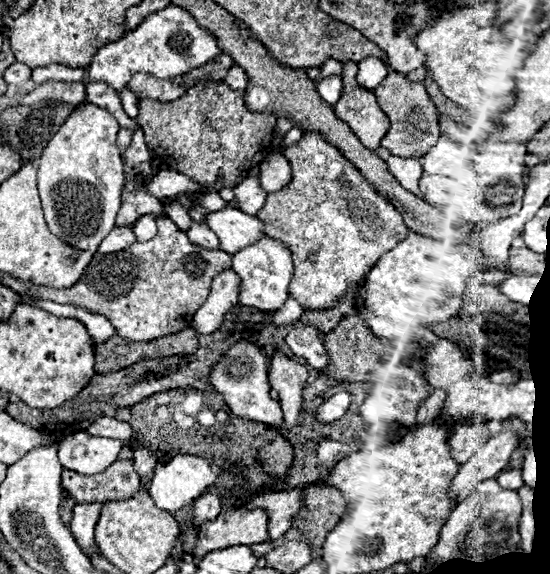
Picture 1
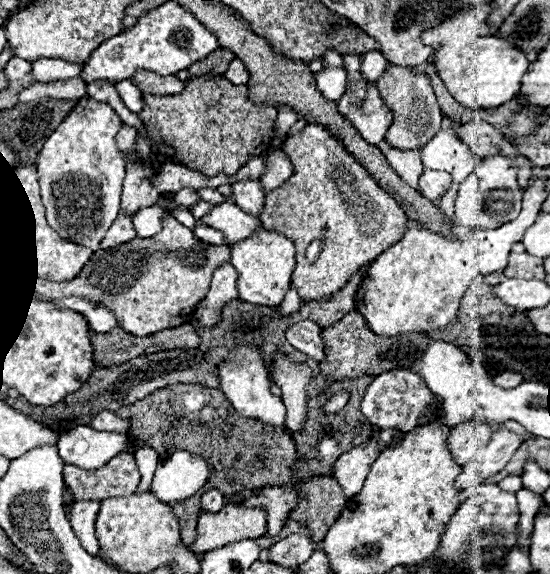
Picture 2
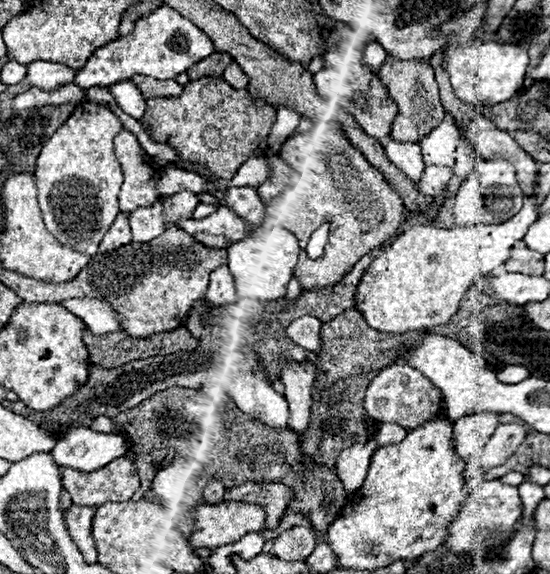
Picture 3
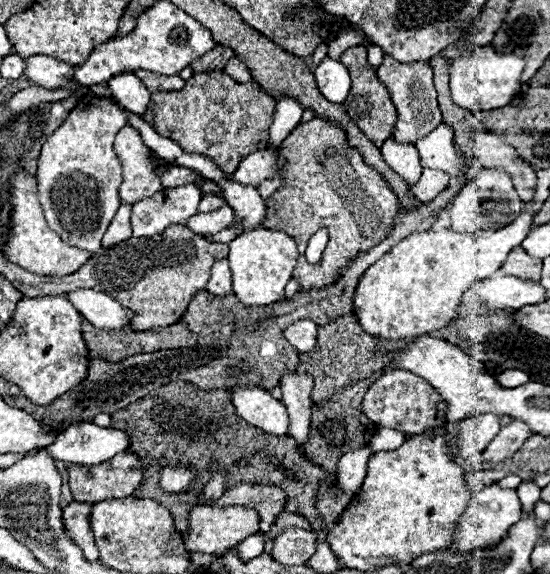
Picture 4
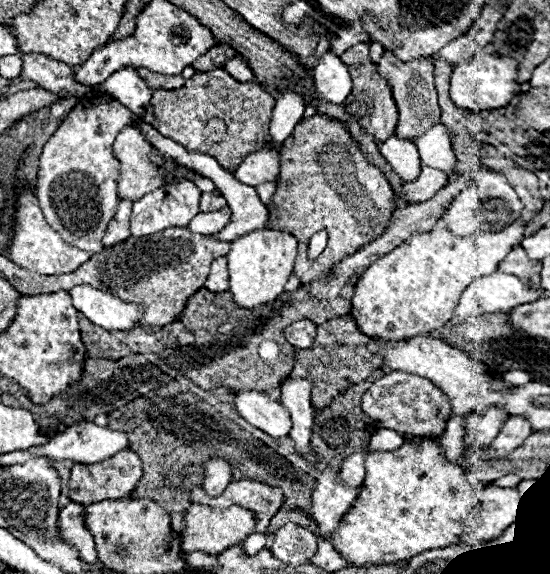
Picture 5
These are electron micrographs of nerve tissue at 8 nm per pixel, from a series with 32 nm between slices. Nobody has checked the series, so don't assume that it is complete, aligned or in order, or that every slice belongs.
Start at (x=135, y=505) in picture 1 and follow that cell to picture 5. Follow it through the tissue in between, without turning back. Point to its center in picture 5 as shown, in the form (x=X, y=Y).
(x=141, y=528)

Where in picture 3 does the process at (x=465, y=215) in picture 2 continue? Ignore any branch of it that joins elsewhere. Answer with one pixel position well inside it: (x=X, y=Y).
(x=490, y=195)

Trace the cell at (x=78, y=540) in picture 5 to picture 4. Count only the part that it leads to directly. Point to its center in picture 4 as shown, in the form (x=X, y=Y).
(x=77, y=515)

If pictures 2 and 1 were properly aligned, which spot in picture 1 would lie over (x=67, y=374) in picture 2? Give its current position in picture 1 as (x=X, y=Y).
(x=66, y=378)

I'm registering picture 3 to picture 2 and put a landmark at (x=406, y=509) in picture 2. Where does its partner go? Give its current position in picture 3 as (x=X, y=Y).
(x=408, y=505)

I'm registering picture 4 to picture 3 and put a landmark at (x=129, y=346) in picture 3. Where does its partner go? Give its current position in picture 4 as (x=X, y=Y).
(x=131, y=342)

